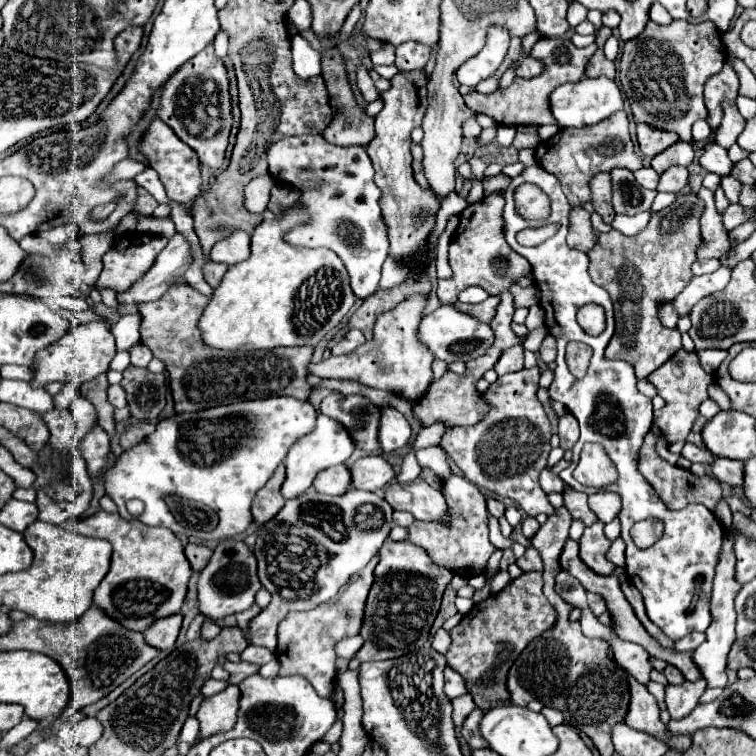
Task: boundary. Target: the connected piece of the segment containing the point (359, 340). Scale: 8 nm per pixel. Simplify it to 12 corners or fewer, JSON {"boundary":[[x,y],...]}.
{"boundary":[[351,331],[331,349],[347,355],[365,343],[363,333]]}

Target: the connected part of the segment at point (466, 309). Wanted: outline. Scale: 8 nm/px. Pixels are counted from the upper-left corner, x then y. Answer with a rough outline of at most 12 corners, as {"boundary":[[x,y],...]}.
{"boundary":[[489,297],[477,305],[457,301],[457,309],[473,313],[489,323],[495,315],[499,297]]}

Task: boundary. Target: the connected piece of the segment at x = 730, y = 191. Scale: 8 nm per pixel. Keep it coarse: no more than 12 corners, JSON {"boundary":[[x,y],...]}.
{"boundary":[[721,177],[721,187],[731,203],[739,199],[741,183],[735,177]]}

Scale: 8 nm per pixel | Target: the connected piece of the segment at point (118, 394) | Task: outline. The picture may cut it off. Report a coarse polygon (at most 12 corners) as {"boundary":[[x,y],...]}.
{"boundary":[[109,385],[109,403],[115,409],[127,407],[121,385]]}

